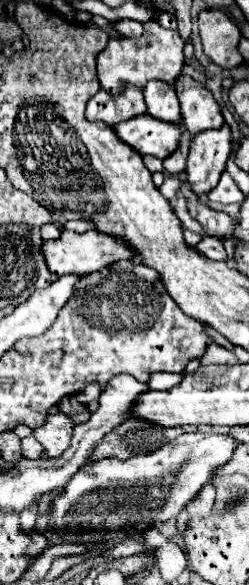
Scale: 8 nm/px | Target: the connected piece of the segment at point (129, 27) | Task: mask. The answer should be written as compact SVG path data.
M122 19L122 21L116 21L116 25L112 25L120 35L124 37L136 37L138 31L140 31L140 23L138 21L130 21L130 19Z

